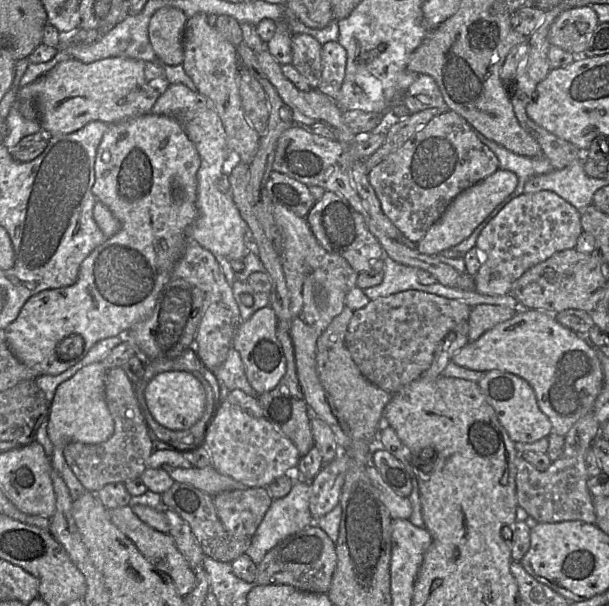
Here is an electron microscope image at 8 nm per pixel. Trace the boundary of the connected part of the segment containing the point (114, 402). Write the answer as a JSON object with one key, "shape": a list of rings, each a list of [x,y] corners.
{"shape":[[[122,367],[107,370],[105,375],[105,399],[114,421],[114,432],[105,442],[86,444],[70,442],[64,446],[66,462],[82,483],[86,491],[96,493],[106,484],[125,483],[139,478],[149,467],[149,458],[153,453],[152,438],[140,409],[133,383]]]}

